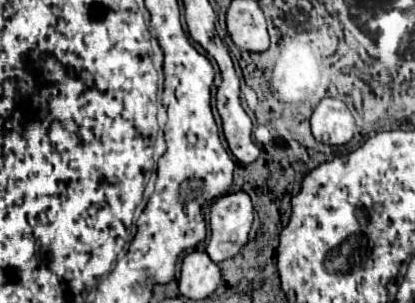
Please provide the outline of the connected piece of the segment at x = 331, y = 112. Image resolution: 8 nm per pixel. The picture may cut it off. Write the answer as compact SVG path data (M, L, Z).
M323 99L311 115L311 131L319 143L343 145L355 133L355 121L341 99Z

